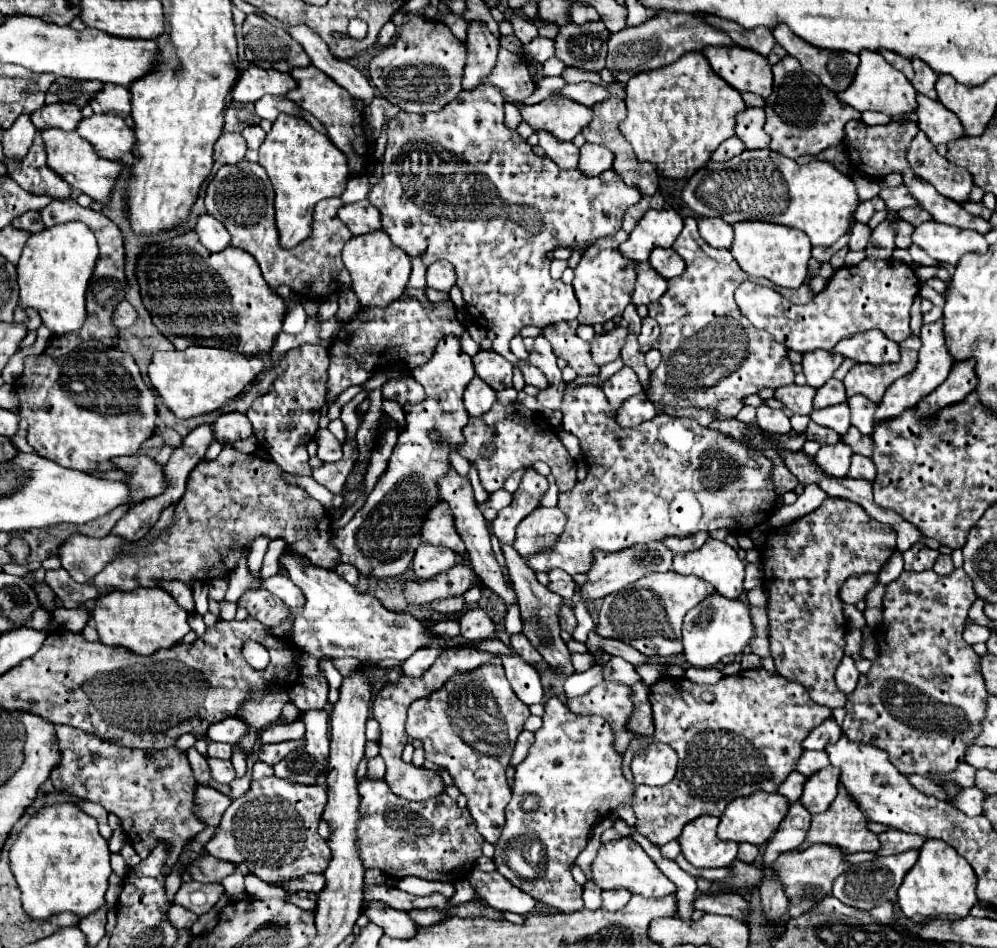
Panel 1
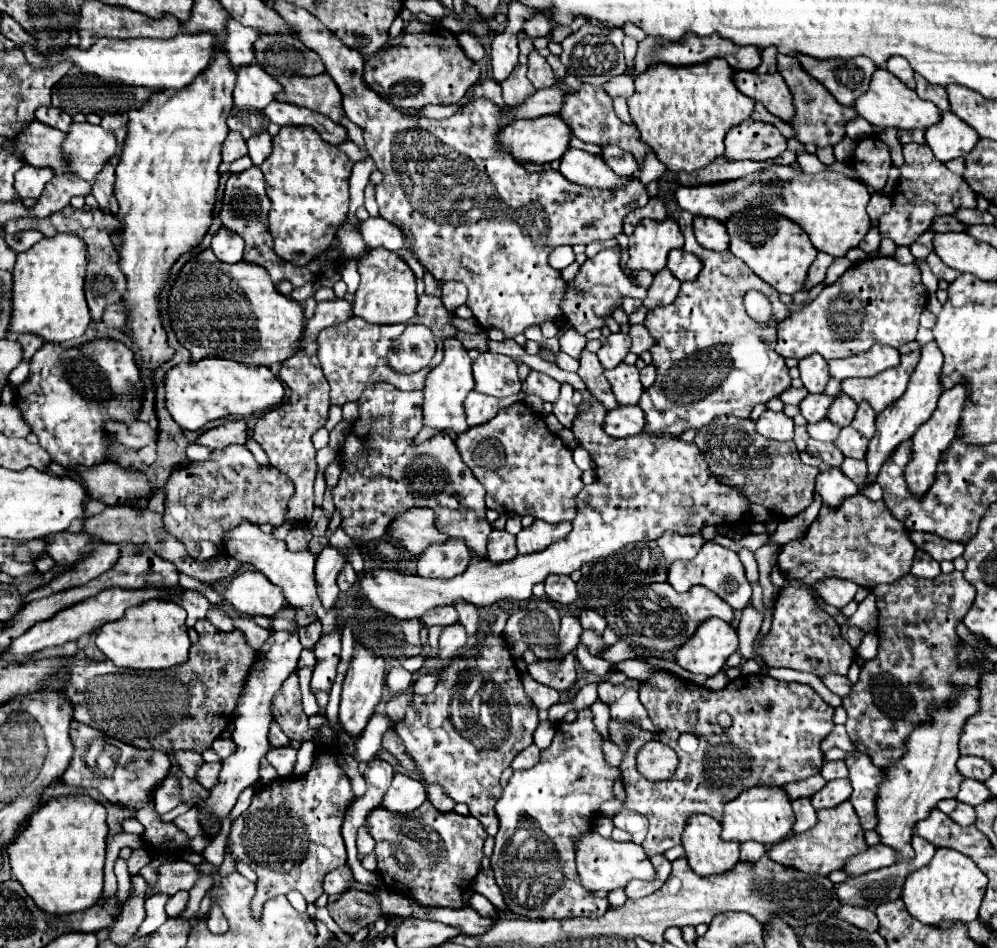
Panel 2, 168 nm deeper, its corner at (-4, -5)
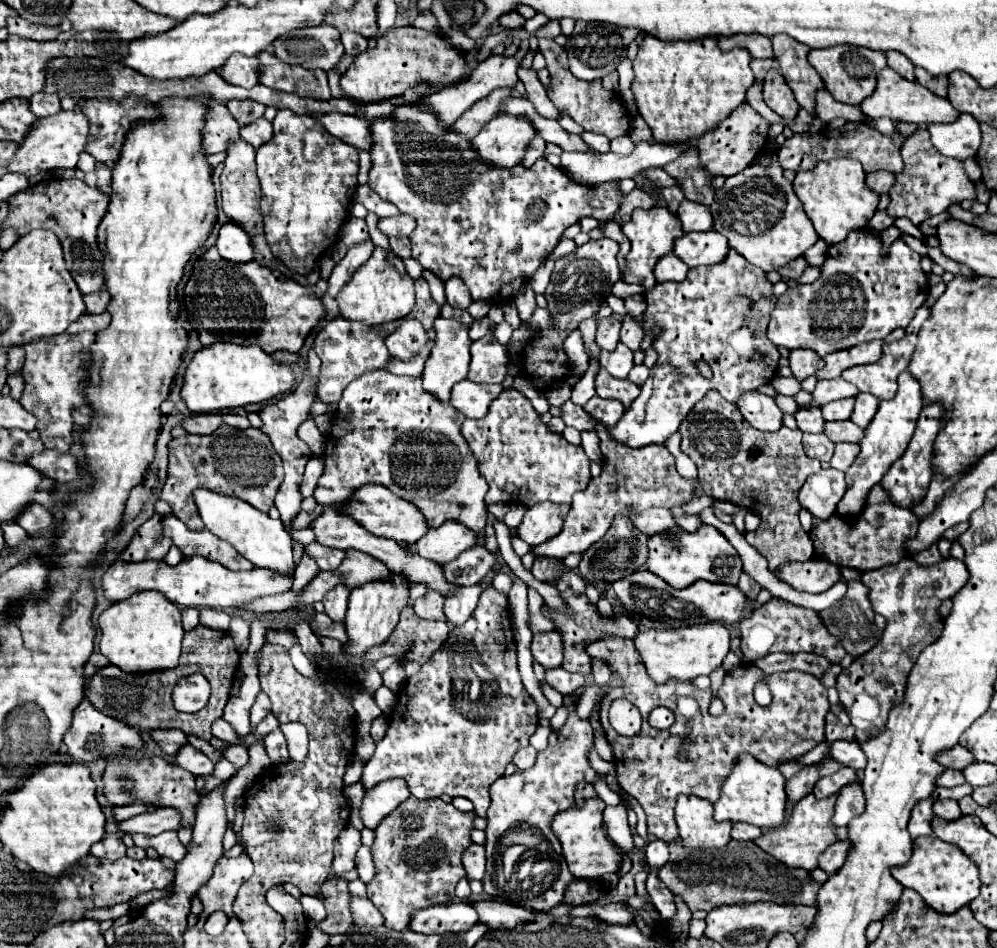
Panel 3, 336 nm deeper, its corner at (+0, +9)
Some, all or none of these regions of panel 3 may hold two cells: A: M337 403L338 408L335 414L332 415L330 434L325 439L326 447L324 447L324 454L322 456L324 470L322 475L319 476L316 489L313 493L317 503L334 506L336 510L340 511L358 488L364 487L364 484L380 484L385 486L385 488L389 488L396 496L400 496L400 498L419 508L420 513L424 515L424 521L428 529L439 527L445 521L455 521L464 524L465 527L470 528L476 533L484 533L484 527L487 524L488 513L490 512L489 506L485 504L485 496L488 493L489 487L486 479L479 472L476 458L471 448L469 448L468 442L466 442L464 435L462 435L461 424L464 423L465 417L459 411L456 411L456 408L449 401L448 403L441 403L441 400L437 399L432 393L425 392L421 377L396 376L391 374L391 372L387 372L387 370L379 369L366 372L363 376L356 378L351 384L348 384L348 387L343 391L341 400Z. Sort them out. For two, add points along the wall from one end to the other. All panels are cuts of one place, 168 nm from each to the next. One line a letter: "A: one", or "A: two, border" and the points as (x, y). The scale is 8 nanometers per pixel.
A: one

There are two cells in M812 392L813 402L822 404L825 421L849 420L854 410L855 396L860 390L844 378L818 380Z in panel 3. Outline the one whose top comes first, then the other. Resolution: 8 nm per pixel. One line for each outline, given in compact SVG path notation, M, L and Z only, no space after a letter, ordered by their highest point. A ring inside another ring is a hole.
M841 377L818 380L813 391L813 402L822 405L844 398L855 398L860 393L854 384Z
M844 398L823 404L821 411L825 421L845 421L849 420L854 410L855 398Z

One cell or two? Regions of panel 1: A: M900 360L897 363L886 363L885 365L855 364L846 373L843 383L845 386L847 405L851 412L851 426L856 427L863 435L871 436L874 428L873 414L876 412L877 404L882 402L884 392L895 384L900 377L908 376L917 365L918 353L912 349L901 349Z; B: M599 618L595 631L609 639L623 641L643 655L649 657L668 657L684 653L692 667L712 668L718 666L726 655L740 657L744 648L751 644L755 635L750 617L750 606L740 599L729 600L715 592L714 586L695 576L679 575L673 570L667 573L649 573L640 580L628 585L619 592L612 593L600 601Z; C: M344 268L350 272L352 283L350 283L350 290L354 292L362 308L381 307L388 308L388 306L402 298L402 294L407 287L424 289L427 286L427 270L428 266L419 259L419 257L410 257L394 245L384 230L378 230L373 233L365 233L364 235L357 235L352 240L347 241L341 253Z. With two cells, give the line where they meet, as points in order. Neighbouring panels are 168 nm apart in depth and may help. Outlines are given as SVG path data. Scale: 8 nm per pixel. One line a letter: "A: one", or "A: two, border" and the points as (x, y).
A: two, border (848, 398), (859, 393), (876, 404)
B: two, border (715, 592), (696, 604), (683, 617), (680, 628), (680, 643), (683, 652)
C: two, border (411, 258), (410, 272), (407, 286)

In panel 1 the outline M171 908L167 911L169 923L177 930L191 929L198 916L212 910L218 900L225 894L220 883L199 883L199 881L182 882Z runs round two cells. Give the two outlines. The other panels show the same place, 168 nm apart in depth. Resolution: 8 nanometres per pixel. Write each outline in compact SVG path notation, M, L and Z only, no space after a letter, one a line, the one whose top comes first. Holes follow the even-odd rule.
M199 881L182 882L174 903L186 907L197 916L205 915L212 910L218 900L225 894L225 888L220 883L199 883Z
M171 903L171 908L167 911L167 919L169 923L174 926L177 930L191 929L198 916L176 903Z

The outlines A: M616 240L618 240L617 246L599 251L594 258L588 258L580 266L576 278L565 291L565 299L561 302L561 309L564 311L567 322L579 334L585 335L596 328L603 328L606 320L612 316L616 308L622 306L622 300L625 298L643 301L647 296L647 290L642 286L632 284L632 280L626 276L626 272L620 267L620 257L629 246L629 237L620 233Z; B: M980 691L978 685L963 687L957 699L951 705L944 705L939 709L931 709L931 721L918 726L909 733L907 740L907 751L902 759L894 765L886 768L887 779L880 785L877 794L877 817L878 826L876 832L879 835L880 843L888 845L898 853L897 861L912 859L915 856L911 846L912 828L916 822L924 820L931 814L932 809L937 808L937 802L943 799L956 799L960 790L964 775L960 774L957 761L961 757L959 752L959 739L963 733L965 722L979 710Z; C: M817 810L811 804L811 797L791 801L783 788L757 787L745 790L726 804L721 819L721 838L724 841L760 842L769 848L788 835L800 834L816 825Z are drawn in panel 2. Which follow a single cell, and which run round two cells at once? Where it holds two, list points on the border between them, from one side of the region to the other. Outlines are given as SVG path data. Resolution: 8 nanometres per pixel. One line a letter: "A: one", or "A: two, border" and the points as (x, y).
A: one
B: one
C: two, border (791, 801), (790, 805), (794, 815), (794, 822), (791, 828), (793, 832)

